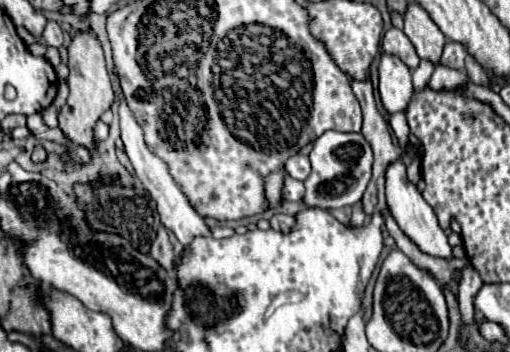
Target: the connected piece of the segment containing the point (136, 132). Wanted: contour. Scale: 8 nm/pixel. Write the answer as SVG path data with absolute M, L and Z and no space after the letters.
M119 89L119 127L121 127L121 139L125 143L125 153L127 157L131 159L133 163L133 169L135 169L135 175L137 179L141 181L141 185L147 189L147 193L151 195L151 199L157 203L157 211L159 211L159 217L161 217L161 223L171 229L175 233L175 237L179 239L179 243L183 247L189 247L191 245L191 239L195 237L211 237L211 229L209 225L205 223L205 219L195 211L195 207L191 207L187 195L183 195L181 187L175 183L175 179L171 177L169 173L169 167L167 163L163 163L163 159L159 159L145 143L145 137L143 137L143 129L139 127L135 115L131 115L131 109L127 107L127 101L123 99L123 93Z

